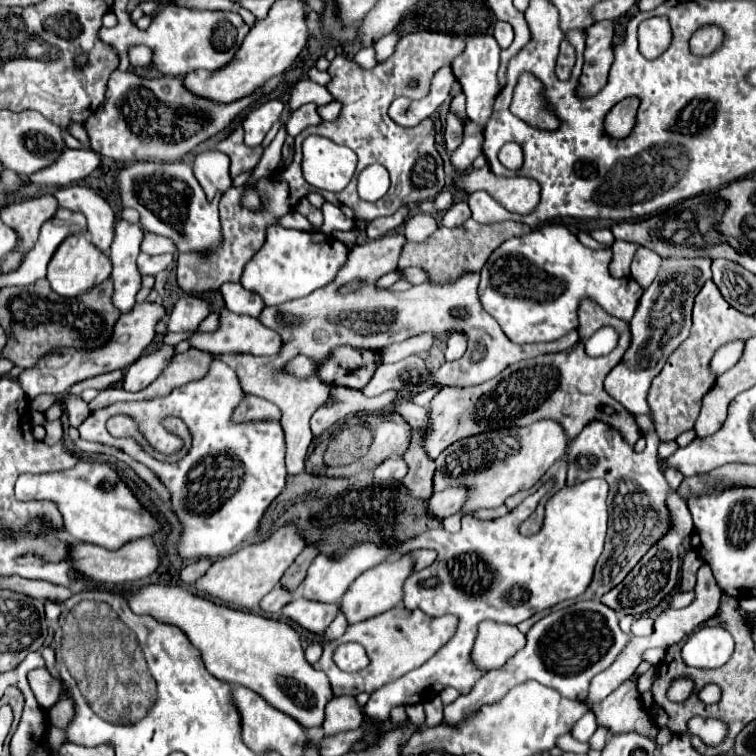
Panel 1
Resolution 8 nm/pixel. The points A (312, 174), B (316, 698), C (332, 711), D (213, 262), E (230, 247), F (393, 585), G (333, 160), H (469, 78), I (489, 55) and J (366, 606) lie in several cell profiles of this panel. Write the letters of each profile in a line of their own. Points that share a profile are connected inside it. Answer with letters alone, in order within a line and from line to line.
A G
B
C
D E
F J
H I

